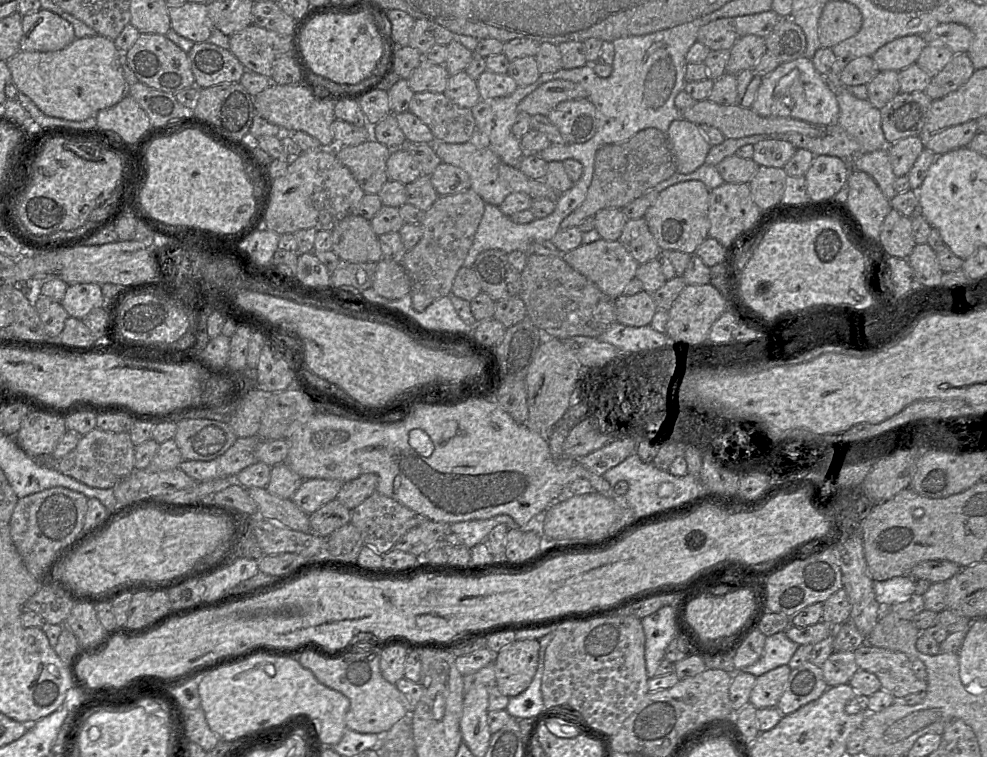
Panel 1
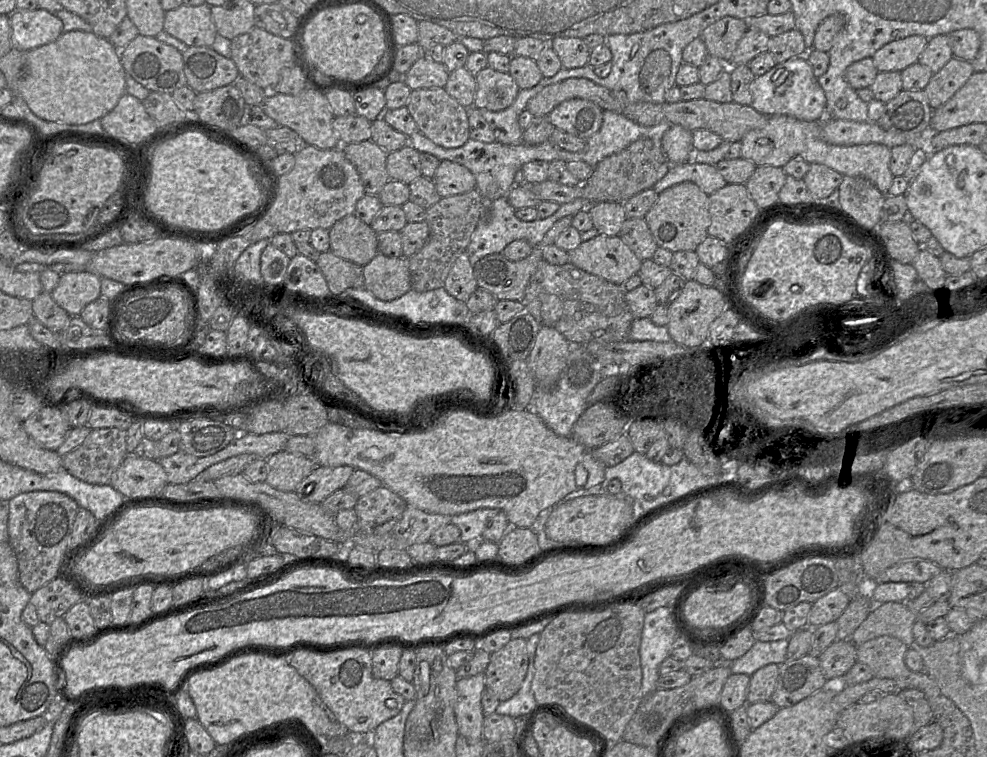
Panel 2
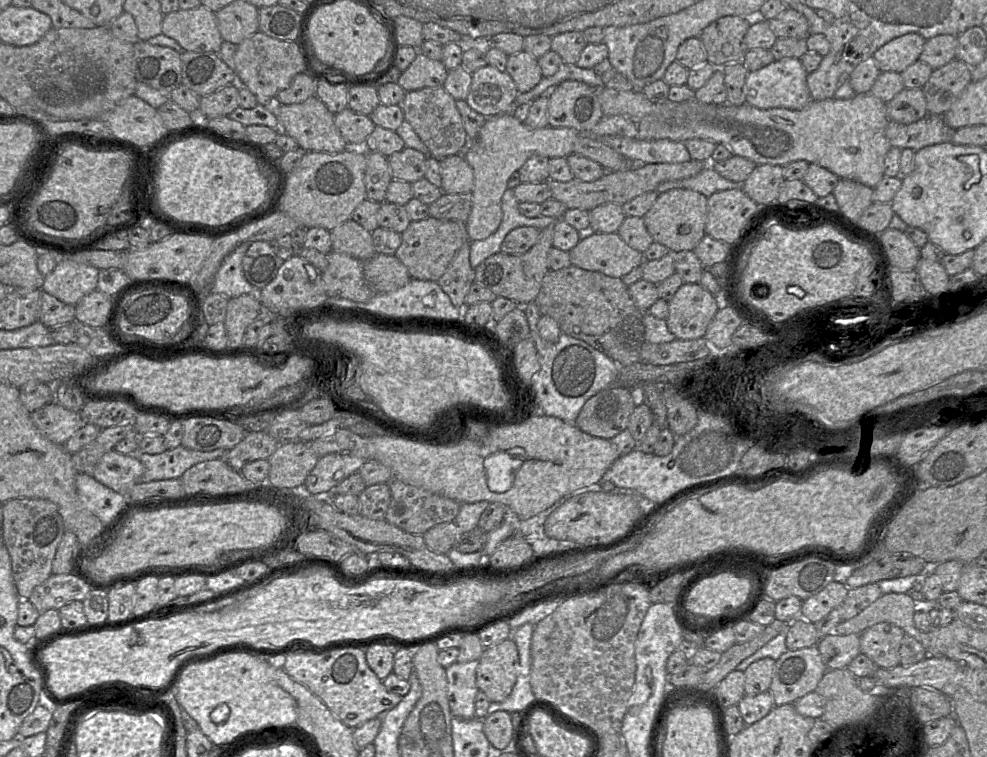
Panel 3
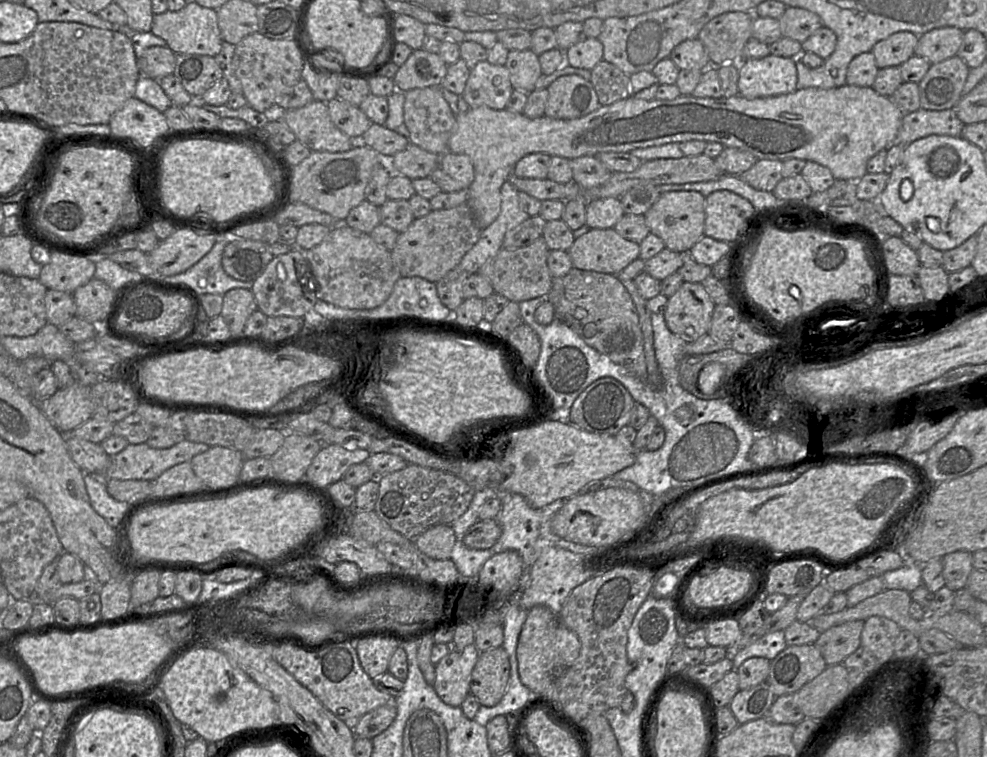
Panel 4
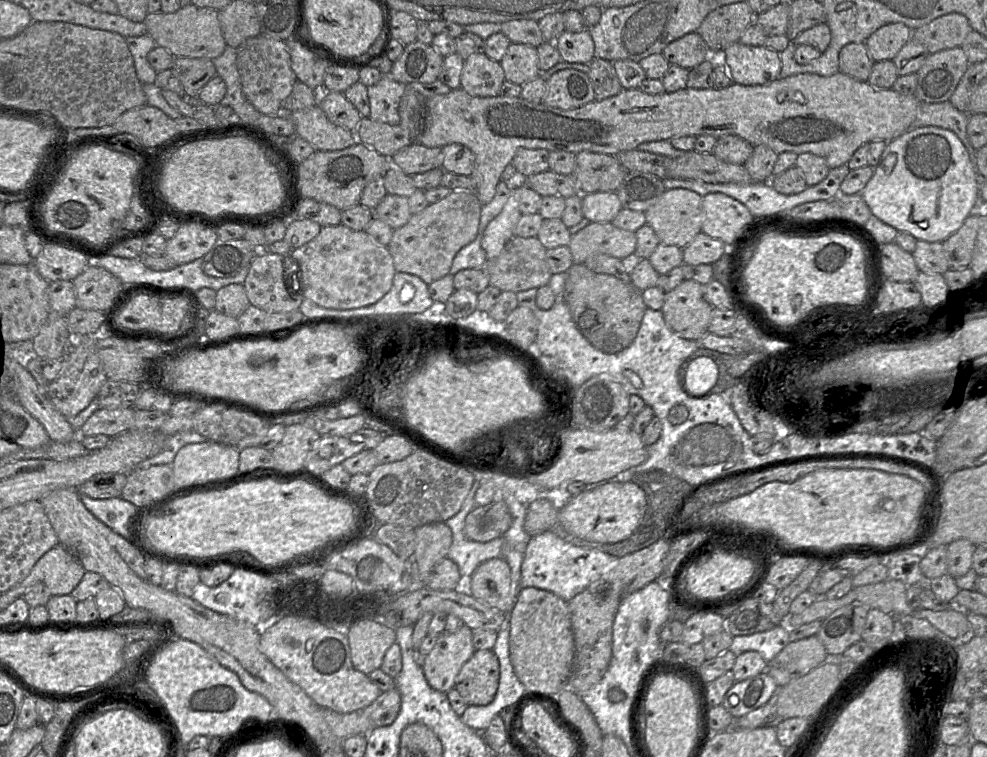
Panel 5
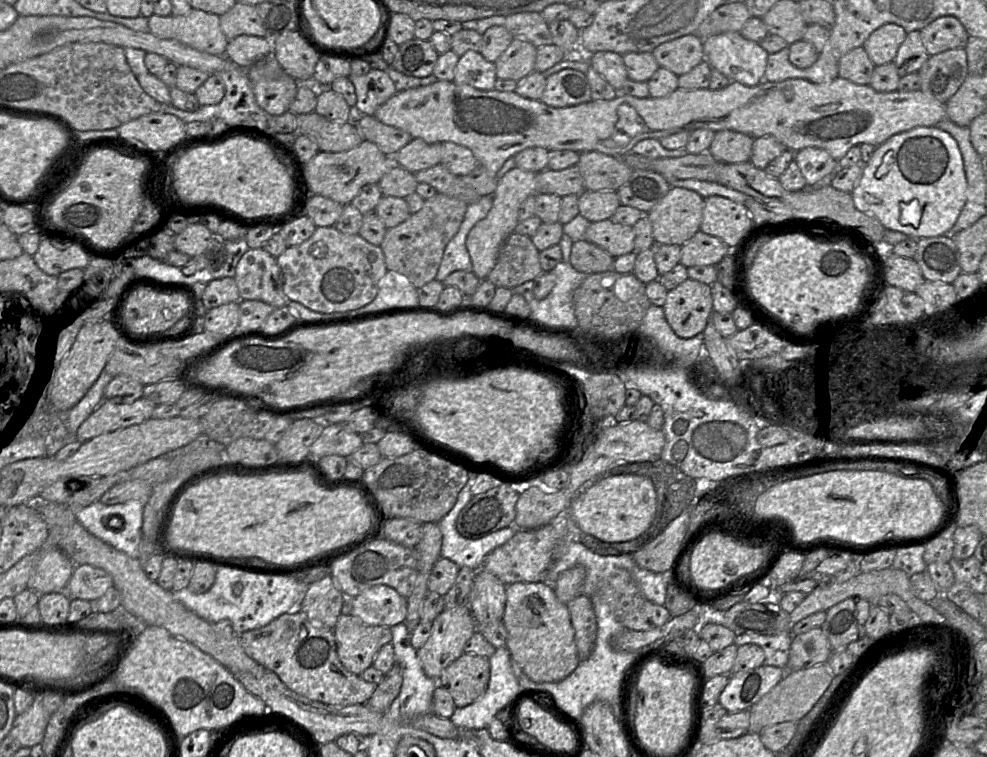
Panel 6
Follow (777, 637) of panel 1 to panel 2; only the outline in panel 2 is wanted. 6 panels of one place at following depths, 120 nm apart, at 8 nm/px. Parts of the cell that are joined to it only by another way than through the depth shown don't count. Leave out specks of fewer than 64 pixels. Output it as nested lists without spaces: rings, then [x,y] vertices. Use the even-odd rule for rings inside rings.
[[[789,639],[777,641],[756,641],[750,650],[730,664],[733,674],[747,674],[751,676],[758,669],[768,664],[782,664],[787,659]]]

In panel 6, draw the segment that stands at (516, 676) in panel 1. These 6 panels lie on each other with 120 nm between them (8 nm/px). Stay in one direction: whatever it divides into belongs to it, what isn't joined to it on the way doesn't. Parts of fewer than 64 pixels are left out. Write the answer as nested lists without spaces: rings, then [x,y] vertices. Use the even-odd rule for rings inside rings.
[[[464,653],[442,671],[438,685],[449,691],[457,708],[463,708],[484,695],[489,679],[489,658]]]

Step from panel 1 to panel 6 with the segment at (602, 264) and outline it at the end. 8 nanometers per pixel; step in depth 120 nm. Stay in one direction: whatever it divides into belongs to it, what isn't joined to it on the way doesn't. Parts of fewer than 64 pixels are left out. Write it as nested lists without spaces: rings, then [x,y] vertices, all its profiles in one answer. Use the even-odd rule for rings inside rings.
[[[612,219],[589,224],[585,240],[604,249],[613,258],[634,251],[634,231],[632,226],[622,225]]]

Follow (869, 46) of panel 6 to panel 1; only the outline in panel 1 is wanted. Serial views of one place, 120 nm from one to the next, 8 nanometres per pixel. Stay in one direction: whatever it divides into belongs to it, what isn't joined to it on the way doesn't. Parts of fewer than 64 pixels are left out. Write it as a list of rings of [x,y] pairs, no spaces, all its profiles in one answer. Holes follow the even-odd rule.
[[[907,35],[897,38],[872,56],[879,71],[901,71],[916,63],[927,42],[923,35]]]

